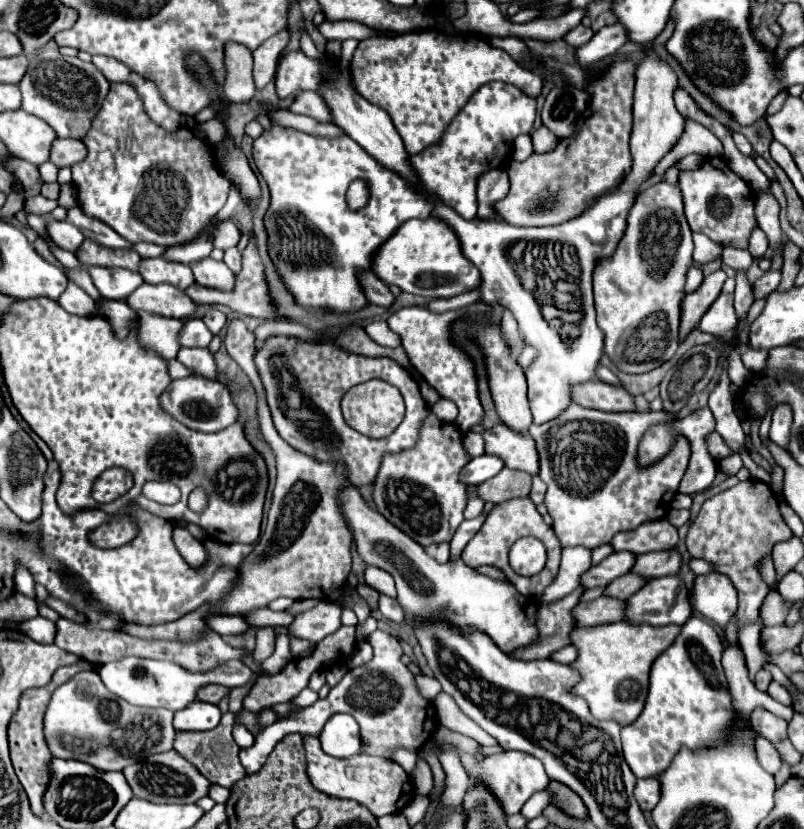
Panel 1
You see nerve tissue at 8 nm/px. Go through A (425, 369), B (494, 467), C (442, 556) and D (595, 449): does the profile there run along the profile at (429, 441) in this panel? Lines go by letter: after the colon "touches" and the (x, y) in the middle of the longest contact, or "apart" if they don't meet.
A: touches (459, 427)
B: touches (460, 472)
C: touches (436, 543)
D: apart

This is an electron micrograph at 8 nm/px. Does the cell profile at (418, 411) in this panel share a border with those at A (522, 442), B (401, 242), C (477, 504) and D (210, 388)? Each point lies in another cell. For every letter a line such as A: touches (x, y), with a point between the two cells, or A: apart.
A: apart
B: apart
C: apart
D: apart

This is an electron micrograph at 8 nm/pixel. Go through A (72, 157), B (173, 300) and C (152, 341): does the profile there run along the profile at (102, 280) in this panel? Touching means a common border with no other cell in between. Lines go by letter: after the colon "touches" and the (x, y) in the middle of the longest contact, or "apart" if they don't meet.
A: apart
B: touches (134, 291)
C: apart

